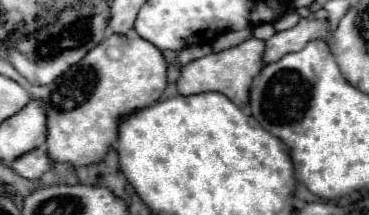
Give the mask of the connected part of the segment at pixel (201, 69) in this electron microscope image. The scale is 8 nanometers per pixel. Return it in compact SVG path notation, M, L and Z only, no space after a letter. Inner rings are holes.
M247 38L243 44L223 50L217 54L203 56L195 62L189 62L187 66L181 68L181 76L177 80L177 94L179 96L193 96L193 94L203 94L203 92L221 92L225 94L235 106L241 110L249 106L249 86L251 80L261 72L261 50L263 42L255 38Z

